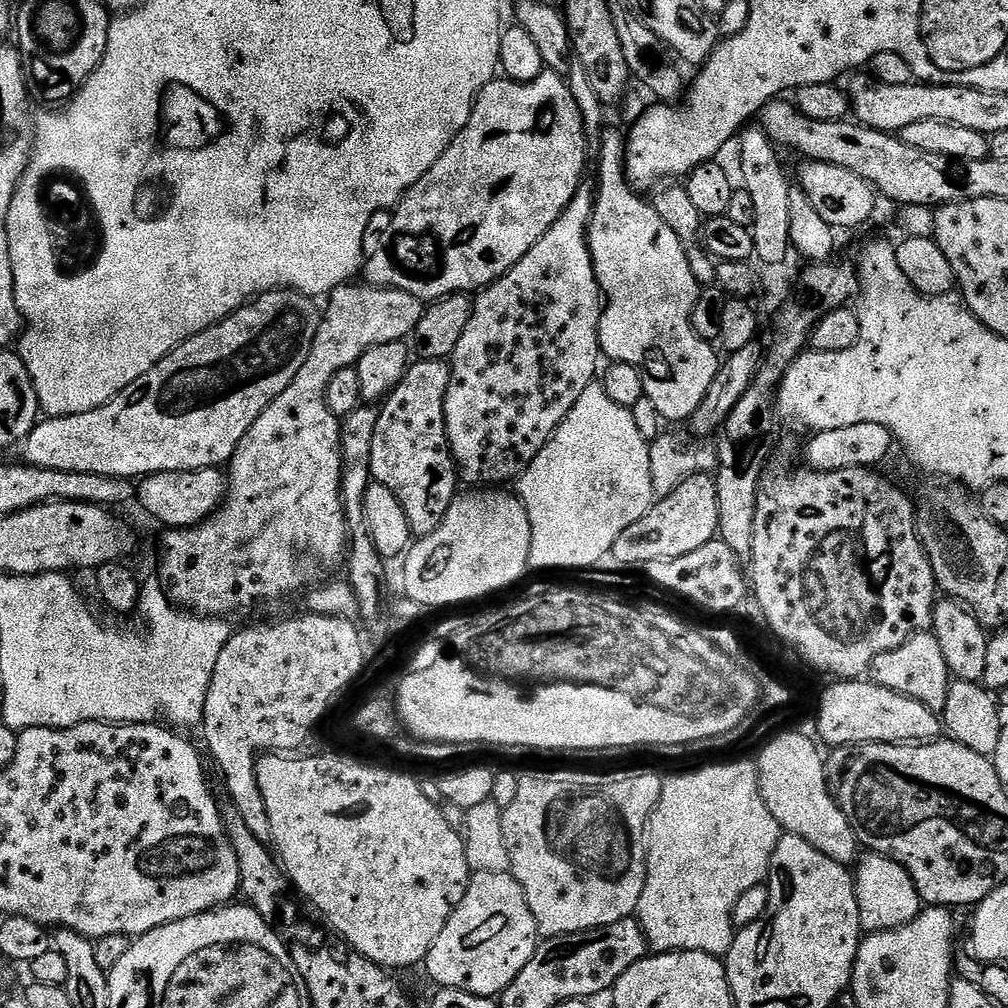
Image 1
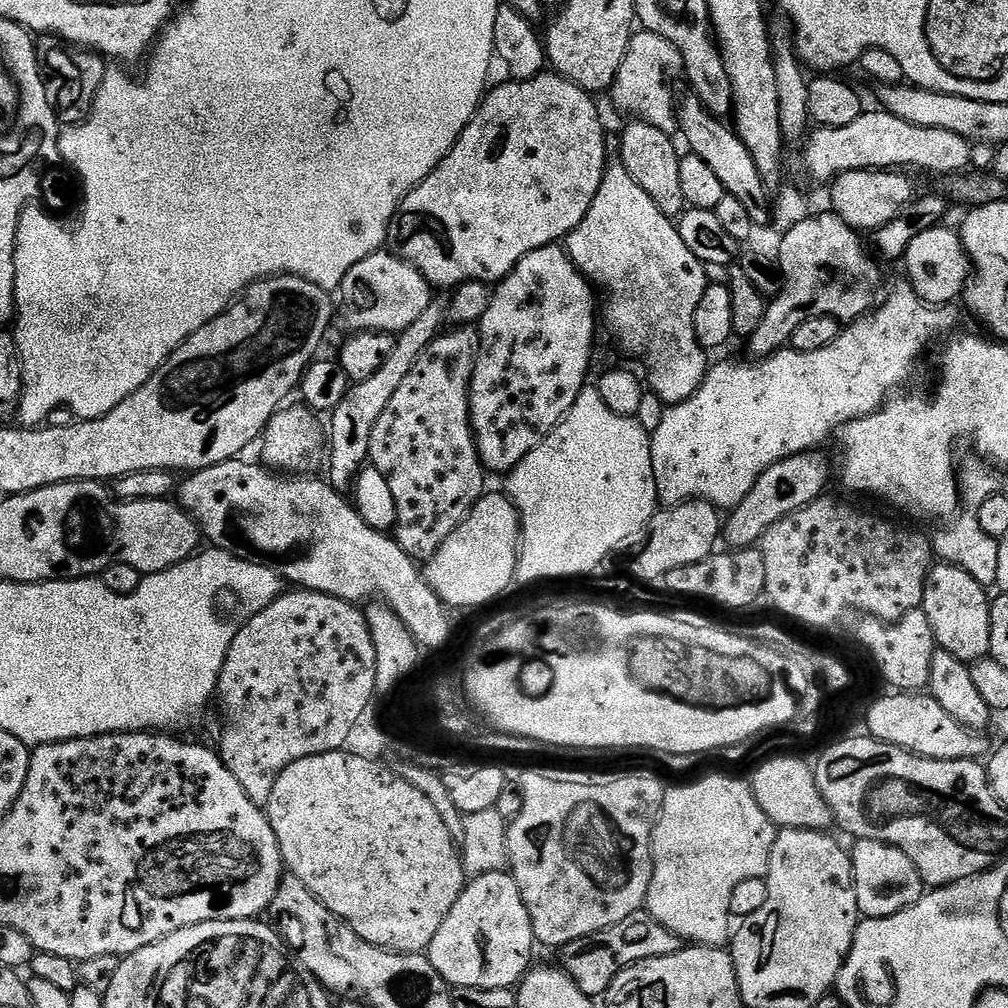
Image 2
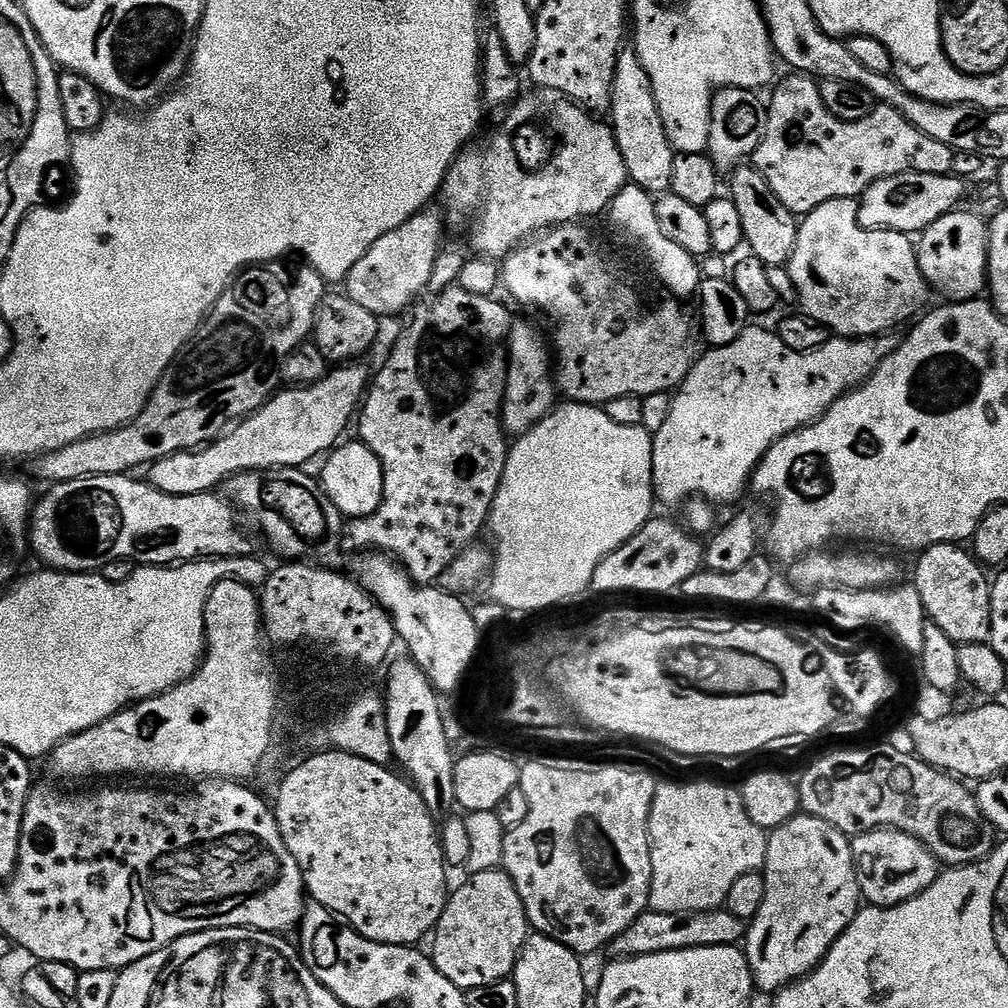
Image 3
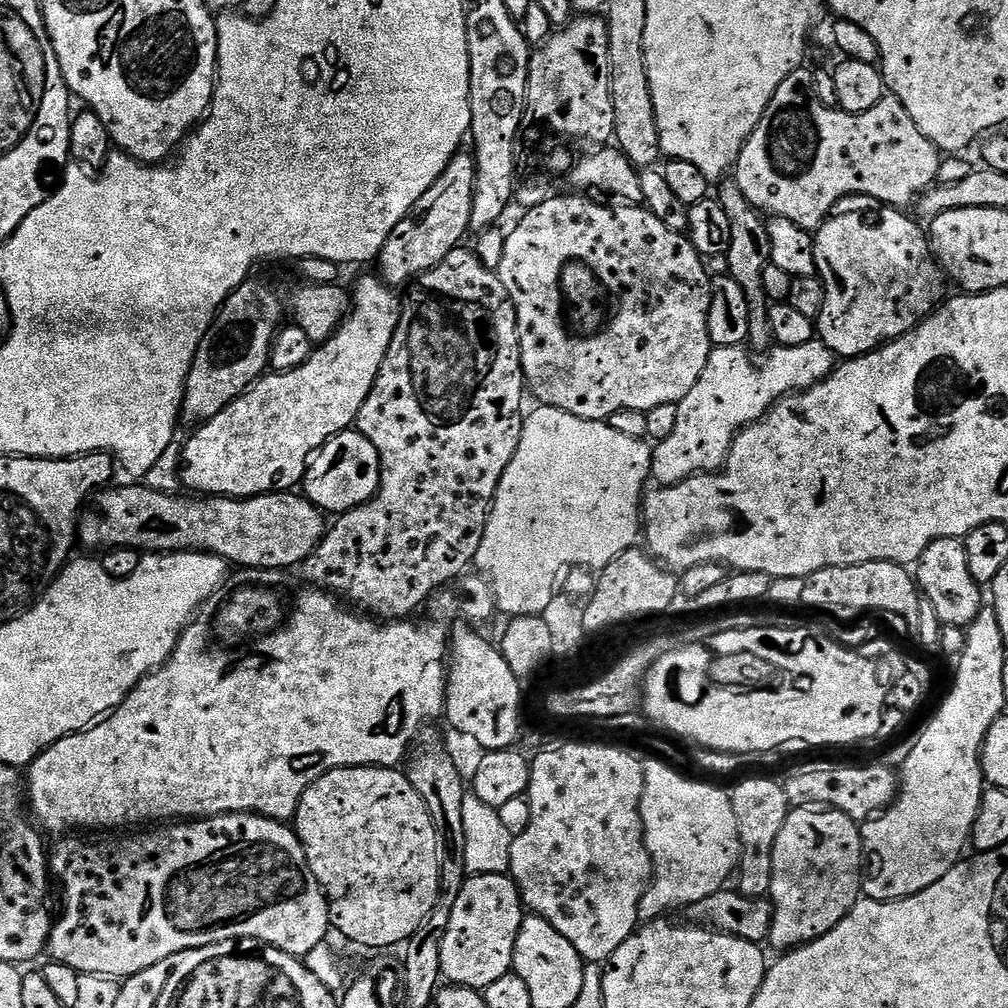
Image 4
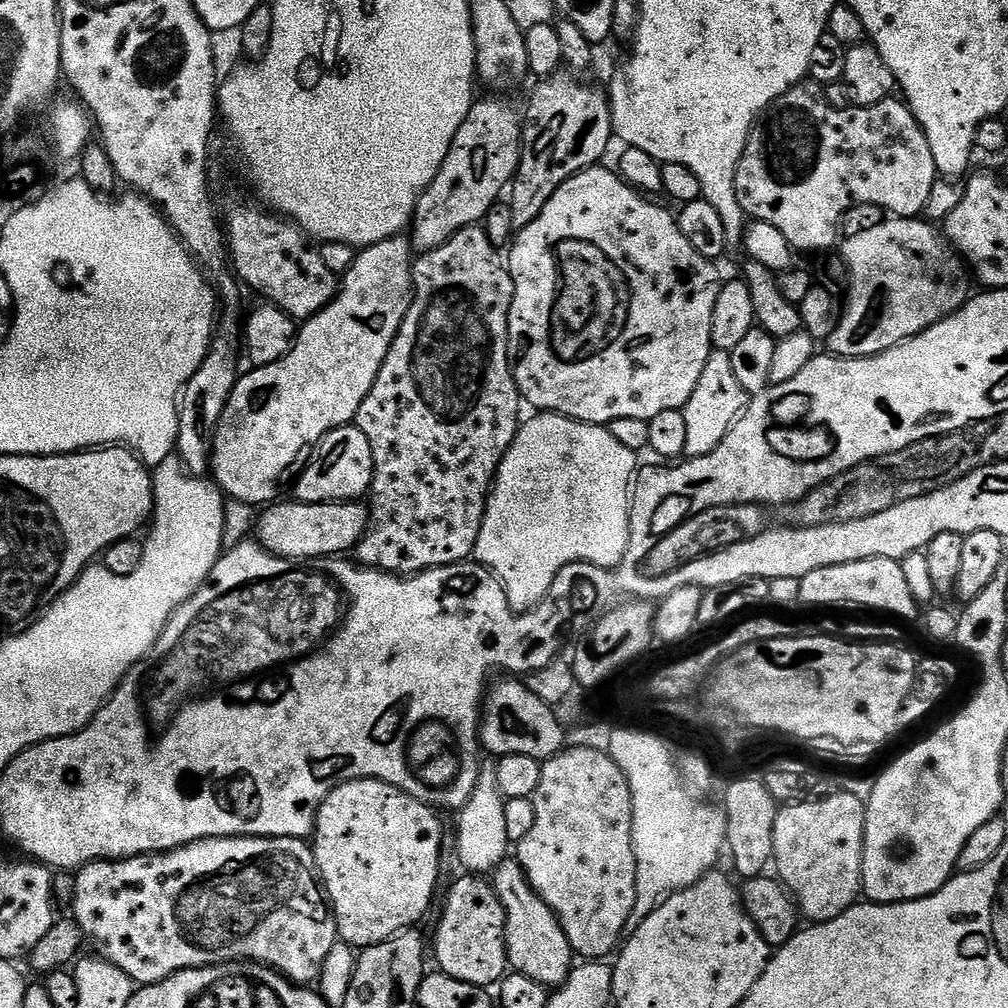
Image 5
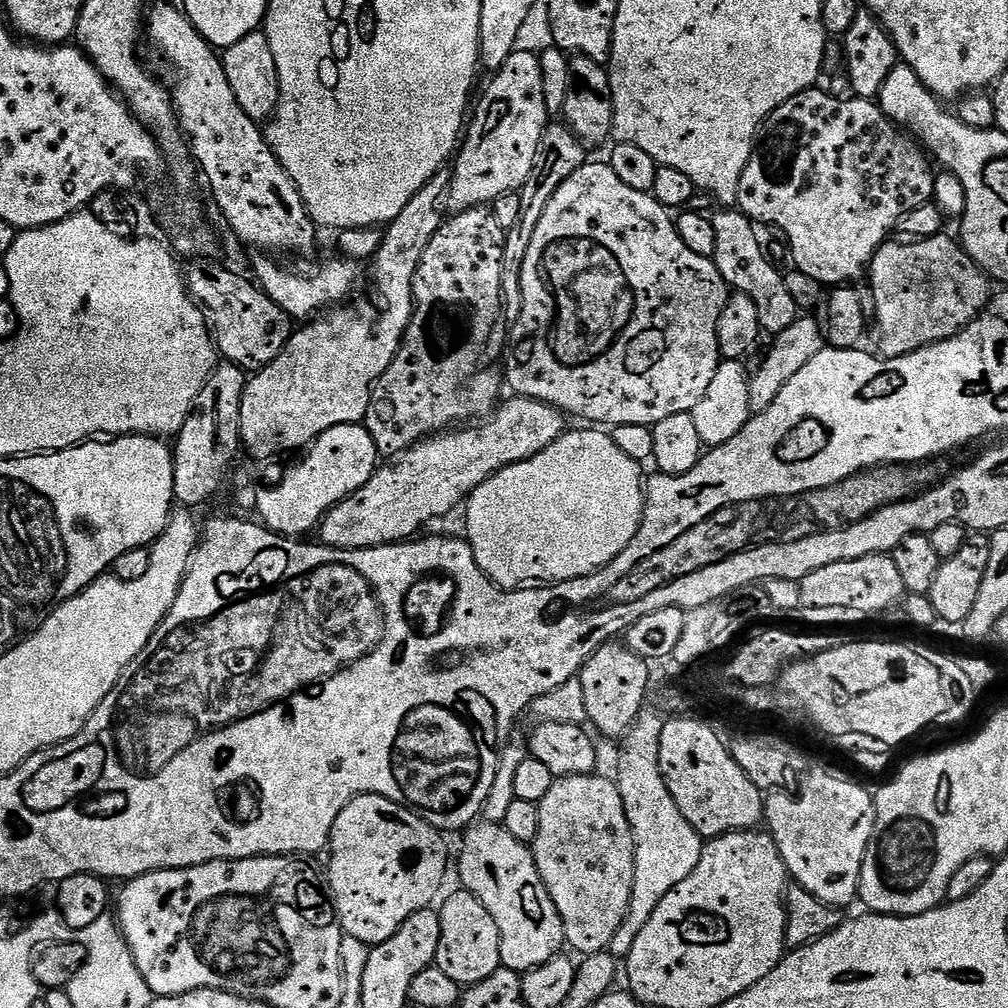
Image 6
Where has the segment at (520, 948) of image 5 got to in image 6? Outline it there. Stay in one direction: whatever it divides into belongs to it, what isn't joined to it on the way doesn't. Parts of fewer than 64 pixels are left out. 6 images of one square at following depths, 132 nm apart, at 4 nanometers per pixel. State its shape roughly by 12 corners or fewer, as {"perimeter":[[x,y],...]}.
{"perimeter":[[473,823],[461,885],[498,926],[501,965],[561,955],[562,918],[531,847]]}

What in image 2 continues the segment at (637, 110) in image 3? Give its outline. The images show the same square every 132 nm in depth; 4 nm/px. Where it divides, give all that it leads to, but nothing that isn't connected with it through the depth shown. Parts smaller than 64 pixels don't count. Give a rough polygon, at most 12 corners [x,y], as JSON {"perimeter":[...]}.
{"perimeter":[[639,118],[619,163],[670,218],[684,215],[681,153]]}

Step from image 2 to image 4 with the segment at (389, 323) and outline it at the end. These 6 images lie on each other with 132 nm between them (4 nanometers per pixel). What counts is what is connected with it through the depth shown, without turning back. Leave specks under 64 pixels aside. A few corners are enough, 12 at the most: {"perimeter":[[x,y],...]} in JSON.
{"perimeter":[[461,150],[386,238],[385,284],[429,272],[469,231],[476,163]]}

